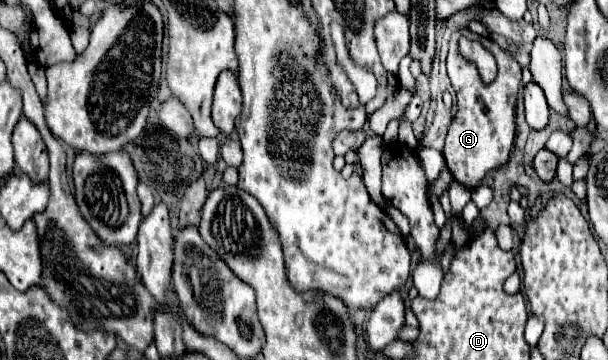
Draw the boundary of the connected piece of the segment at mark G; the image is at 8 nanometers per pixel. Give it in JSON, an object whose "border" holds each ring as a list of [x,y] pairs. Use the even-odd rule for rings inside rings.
{"border":[[[460,28],[452,34],[450,40],[450,52],[446,58],[447,74],[450,82],[456,90],[458,98],[458,110],[450,122],[446,142],[444,142],[444,158],[448,164],[448,170],[452,172],[454,180],[468,188],[480,186],[480,182],[486,178],[488,172],[506,166],[512,144],[514,144],[514,134],[516,134],[516,124],[514,124],[514,110],[516,110],[516,96],[520,88],[520,66],[490,38],[482,38],[472,34],[468,28]],[[458,38],[480,38],[480,42],[494,54],[498,62],[498,76],[492,84],[484,86],[480,82],[478,70],[474,64],[466,62],[460,52],[458,52]]]}

